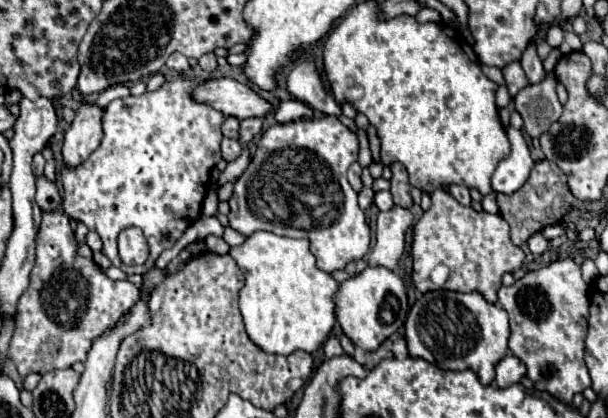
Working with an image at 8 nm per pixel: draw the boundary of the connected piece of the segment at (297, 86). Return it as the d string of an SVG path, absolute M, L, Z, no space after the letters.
M300 59L294 63L294 67L286 79L286 85L288 85L288 91L296 99L304 101L312 109L318 109L324 115L336 115L336 117L342 115L340 105L324 89L322 79L316 71L316 65L310 59Z

